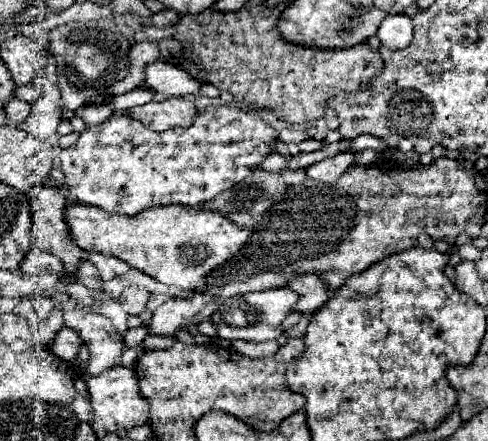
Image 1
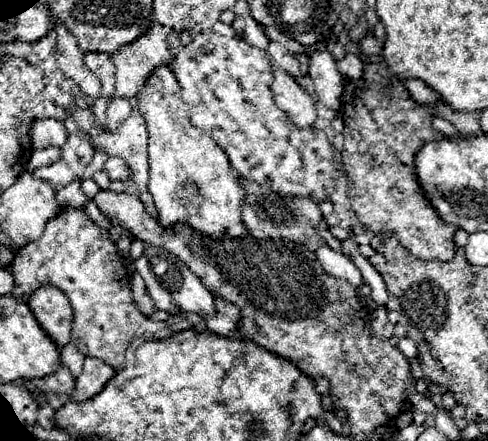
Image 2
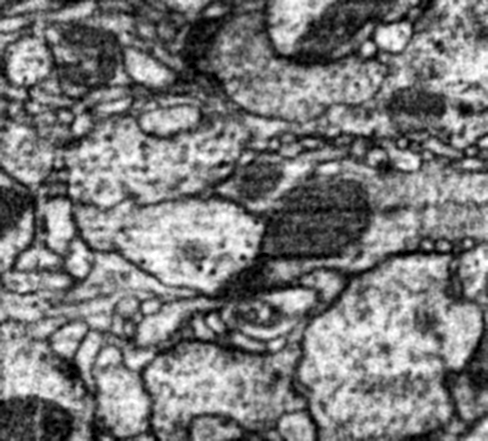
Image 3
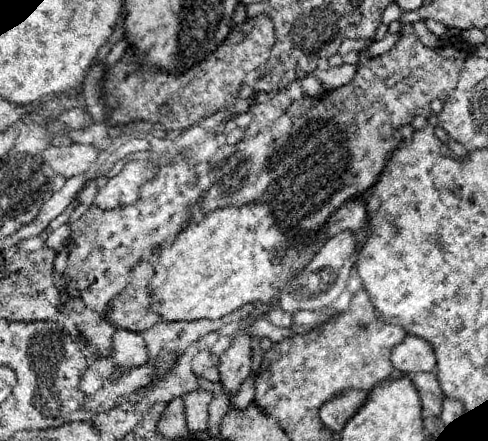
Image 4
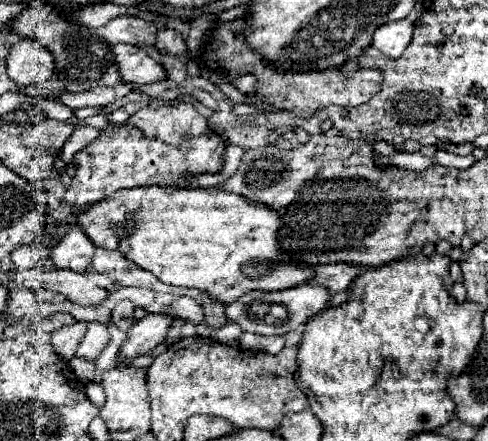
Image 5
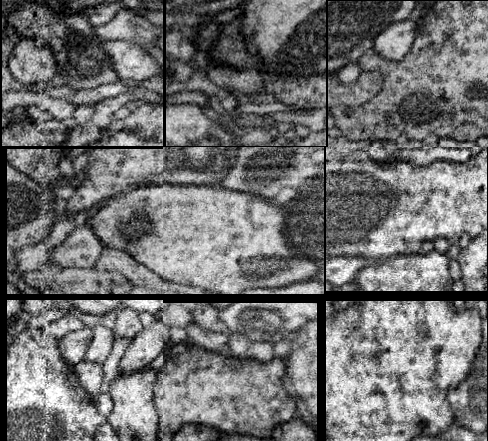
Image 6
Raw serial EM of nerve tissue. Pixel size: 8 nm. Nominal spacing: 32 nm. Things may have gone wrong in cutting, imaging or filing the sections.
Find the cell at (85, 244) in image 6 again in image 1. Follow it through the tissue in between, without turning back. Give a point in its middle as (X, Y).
(88, 274)

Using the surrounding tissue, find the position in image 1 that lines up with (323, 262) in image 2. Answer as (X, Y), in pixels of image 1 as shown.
(321, 175)

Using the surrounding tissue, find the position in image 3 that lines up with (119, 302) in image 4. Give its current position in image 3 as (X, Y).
(95, 211)

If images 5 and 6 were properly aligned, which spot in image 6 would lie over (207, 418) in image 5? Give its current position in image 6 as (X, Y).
(198, 426)

